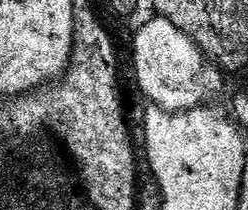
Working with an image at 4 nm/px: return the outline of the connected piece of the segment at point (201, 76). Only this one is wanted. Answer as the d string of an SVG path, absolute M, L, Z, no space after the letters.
M163 16L151 18L137 33L133 43L133 69L142 93L162 112L196 110L223 87L224 74L208 62L195 42Z

